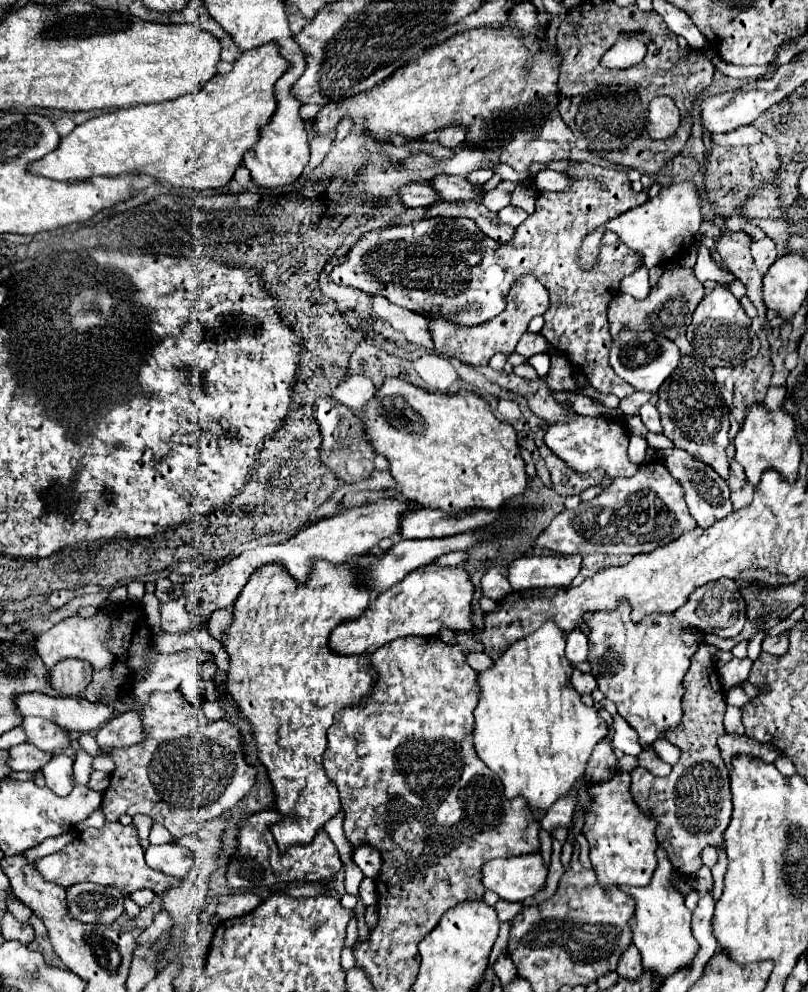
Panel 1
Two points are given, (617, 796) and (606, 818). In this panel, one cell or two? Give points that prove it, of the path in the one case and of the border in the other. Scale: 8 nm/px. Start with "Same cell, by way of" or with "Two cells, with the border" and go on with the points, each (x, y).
Same cell, by way of (605, 817)

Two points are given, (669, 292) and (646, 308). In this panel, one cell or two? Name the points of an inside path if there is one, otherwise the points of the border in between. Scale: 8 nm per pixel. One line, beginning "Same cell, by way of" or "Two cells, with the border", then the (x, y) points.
Same cell, by way of (657, 298)

